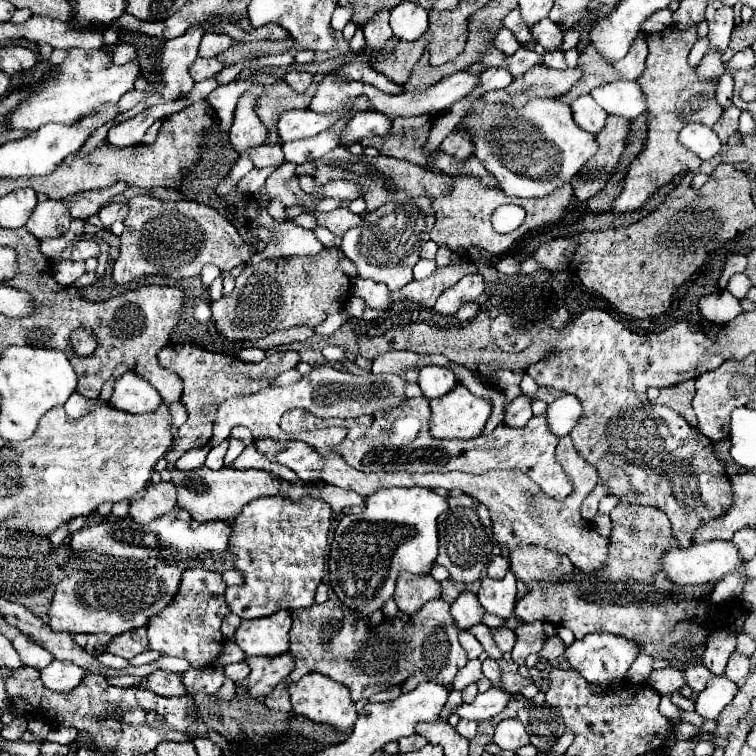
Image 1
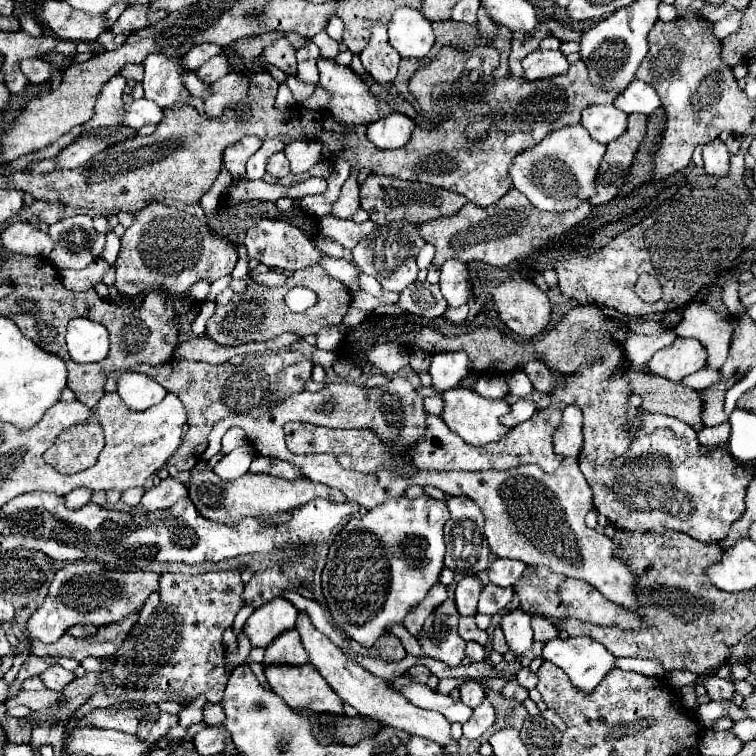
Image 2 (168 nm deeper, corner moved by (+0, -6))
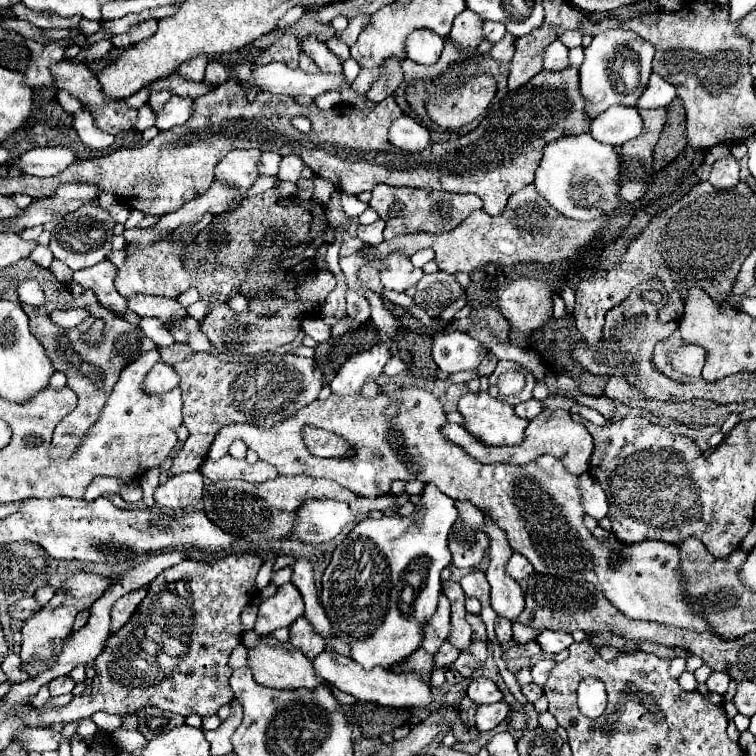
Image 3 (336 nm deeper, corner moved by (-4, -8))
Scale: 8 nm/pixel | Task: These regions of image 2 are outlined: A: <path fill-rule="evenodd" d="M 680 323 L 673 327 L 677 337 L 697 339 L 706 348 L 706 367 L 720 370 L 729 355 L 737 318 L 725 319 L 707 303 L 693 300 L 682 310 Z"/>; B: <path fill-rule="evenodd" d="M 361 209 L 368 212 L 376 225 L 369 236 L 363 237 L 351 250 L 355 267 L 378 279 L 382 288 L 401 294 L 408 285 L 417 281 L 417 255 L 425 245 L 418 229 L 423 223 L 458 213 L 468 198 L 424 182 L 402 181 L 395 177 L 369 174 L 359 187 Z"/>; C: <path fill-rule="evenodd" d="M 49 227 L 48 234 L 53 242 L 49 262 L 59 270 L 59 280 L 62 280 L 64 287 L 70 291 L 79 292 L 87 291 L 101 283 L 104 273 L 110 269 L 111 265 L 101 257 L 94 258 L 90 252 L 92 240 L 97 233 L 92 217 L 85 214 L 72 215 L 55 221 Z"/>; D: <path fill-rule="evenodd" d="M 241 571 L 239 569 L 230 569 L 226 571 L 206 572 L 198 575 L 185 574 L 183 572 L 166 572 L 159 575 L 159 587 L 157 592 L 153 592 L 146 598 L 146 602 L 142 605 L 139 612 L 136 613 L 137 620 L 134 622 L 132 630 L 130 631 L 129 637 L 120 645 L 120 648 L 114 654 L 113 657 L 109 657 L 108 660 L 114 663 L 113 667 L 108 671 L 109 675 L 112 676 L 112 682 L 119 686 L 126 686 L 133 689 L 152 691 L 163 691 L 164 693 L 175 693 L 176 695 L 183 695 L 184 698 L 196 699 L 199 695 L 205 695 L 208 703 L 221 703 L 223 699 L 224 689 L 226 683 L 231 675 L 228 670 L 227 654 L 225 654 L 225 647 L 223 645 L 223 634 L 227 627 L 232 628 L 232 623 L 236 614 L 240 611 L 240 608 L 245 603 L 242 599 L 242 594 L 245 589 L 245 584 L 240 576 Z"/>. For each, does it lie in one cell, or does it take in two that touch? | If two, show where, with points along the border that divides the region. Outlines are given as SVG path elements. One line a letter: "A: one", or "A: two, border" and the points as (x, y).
A: one
B: two, border (419, 225), (403, 220), (395, 220), (376, 226)
C: two, border (95, 260), (92, 260), (80, 269), (64, 268), (59, 270)
D: one

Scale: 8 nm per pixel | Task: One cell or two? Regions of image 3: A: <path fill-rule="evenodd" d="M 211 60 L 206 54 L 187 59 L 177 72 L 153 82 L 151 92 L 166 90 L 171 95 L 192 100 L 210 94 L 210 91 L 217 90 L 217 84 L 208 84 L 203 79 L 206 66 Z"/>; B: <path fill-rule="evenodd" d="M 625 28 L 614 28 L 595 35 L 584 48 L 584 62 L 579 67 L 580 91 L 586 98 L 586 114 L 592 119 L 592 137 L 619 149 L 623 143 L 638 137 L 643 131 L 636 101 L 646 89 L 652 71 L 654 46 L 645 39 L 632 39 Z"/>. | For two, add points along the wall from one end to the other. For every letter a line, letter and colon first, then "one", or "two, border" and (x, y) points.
A: two, border (177, 71), (183, 78), (203, 80)
B: two, border (634, 107), (624, 104), (613, 104), (592, 119)

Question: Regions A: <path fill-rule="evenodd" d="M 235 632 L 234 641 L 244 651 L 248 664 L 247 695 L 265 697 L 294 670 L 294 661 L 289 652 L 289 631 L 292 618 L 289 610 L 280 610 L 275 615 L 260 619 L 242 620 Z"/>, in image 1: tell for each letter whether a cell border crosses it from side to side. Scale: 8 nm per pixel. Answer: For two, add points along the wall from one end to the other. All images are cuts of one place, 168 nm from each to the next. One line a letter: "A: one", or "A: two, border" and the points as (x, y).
A: two, border (289, 652), (283, 652), (276, 656), (246, 656)

